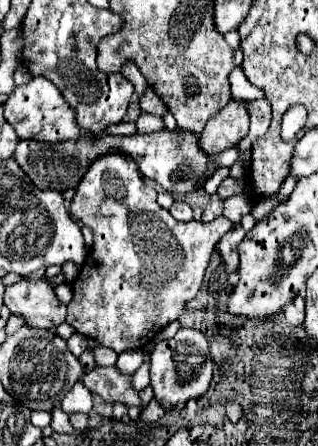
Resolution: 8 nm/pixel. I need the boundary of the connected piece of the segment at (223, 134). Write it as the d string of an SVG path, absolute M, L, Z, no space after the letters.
M229 99L227 107L215 113L201 133L199 145L207 155L219 155L229 145L241 141L249 131L249 107L241 99Z

